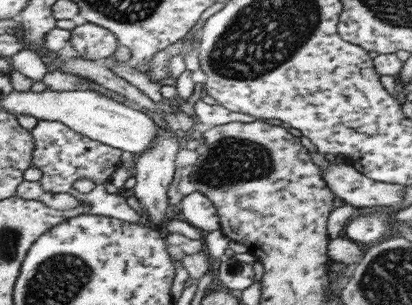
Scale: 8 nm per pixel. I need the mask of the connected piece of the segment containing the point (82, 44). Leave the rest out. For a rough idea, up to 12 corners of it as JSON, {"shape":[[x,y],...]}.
{"shape":[[86,21],[68,43],[81,58],[102,61],[118,45],[113,33]]}

